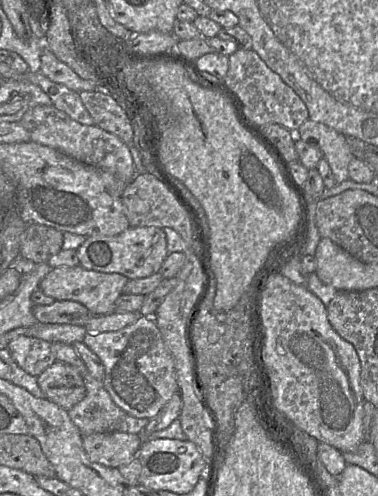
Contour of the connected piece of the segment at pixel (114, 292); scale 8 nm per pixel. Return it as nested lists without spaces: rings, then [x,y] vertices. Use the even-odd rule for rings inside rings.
[[[79,264],[52,268],[41,280],[39,288],[55,300],[76,301],[84,305],[92,315],[105,315],[114,312],[116,302],[123,294],[123,288],[128,281],[124,275],[87,270]]]

